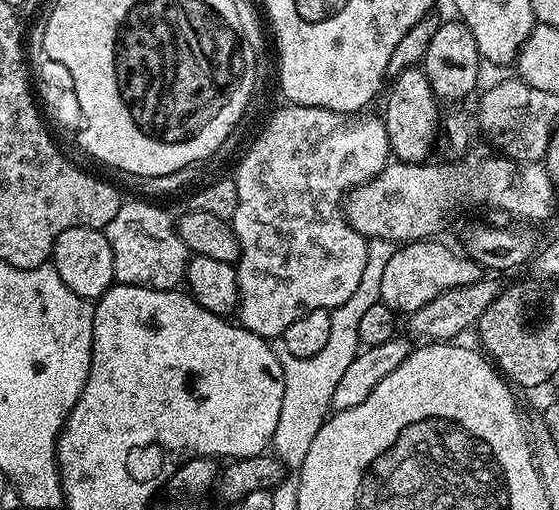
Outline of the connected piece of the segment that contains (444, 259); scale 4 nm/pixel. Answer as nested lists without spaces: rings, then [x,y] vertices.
[[[437,239],[406,242],[398,246],[385,265],[381,279],[380,302],[399,315],[416,313],[426,303],[432,302],[447,288],[471,285],[482,278],[482,266],[475,261],[460,257]]]

